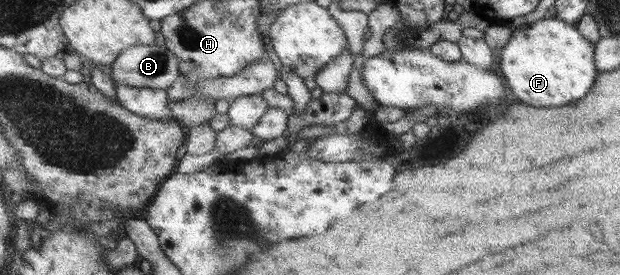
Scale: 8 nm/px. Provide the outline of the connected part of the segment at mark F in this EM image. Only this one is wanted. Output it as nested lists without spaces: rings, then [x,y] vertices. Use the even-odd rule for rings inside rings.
[[[547,16],[536,23],[524,24],[521,29],[515,31],[509,44],[501,50],[500,66],[509,86],[515,88],[517,96],[523,102],[539,108],[559,108],[575,100],[583,100],[593,90],[597,76],[601,73],[597,62],[597,46],[597,43],[589,40],[581,32],[578,25],[565,22],[558,16]]]

